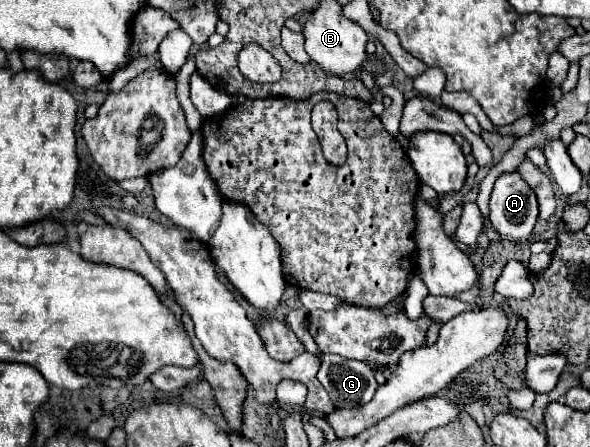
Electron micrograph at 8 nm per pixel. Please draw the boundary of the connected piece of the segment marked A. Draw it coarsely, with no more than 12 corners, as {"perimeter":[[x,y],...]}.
{"perimeter":[[519,172],[497,178],[489,220],[507,240],[527,238],[537,196]]}

